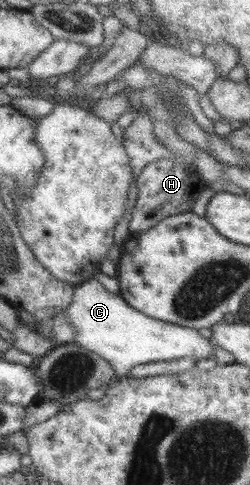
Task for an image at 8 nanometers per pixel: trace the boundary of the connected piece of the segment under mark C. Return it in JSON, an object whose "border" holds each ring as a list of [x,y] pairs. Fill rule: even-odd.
{"border":[[[98,279],[87,280],[76,288],[72,304],[62,310],[71,318],[71,330],[79,334],[76,343],[108,360],[116,371],[116,379],[128,376],[132,368],[140,364],[172,361],[185,356],[194,356],[196,361],[213,357],[210,338],[202,337],[190,327],[170,324],[136,310],[121,293],[110,292]]]}

